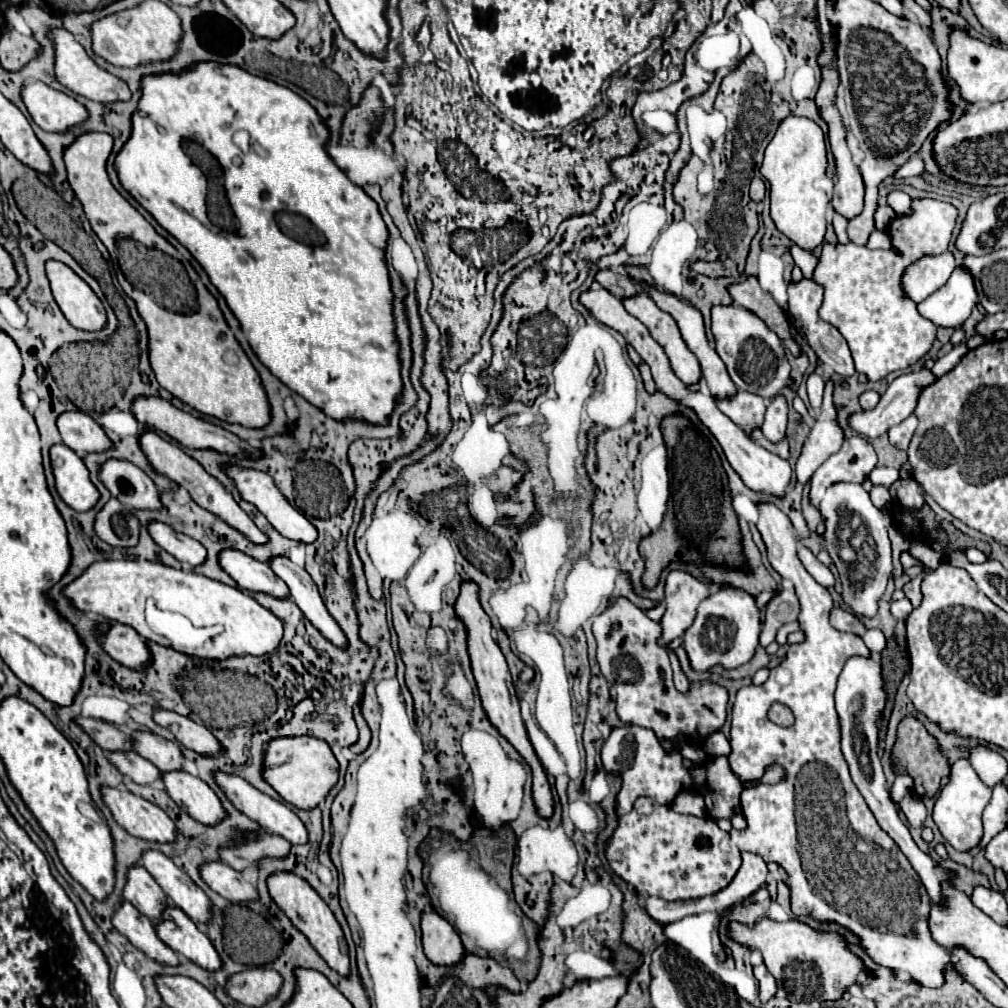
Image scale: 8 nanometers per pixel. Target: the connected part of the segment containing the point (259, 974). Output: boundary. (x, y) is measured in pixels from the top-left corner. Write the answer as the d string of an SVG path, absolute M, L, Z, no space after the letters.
M260 967L234 975L226 985L226 993L234 1001L240 1001L244 1005L264 1007L272 997L280 993L280 987L282 987L282 975L274 969Z

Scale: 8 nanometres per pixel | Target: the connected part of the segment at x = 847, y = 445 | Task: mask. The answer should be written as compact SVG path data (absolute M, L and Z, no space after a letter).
M854 435L844 441L842 449L826 459L812 475L810 499L820 503L826 489L834 483L858 483L862 485L877 464L877 456L868 439Z

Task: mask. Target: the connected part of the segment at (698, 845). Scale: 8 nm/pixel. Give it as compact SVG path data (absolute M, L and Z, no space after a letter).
M640 797L634 809L618 819L618 829L608 841L606 857L612 871L634 885L638 893L658 895L666 901L714 895L738 871L738 847L714 819L676 813L672 807L650 801L650 797Z

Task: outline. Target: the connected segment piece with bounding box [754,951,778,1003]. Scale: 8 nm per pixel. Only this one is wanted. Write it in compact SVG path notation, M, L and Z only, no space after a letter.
M758 951L754 953L754 975L760 981L760 1001L762 1003L770 1001L778 991L778 983L774 981L772 973L766 969L766 965L764 965L764 961L762 961Z

